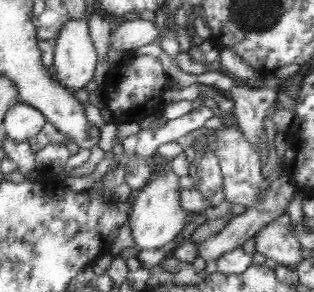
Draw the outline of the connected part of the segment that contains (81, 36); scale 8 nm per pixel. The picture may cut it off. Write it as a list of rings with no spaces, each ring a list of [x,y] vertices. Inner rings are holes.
[[[87,18],[67,20],[55,38],[56,79],[71,91],[83,90],[93,80],[98,59]]]

